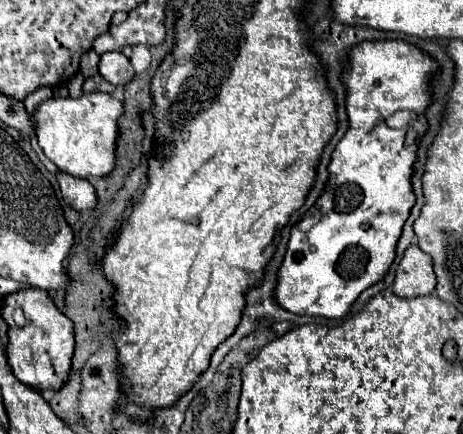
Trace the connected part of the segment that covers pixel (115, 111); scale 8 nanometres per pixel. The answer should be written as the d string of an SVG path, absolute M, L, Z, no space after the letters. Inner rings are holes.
M104 92L82 94L80 98L52 98L38 106L34 120L38 124L38 144L60 172L74 178L106 178L116 166L116 148L120 138L118 118L122 102Z

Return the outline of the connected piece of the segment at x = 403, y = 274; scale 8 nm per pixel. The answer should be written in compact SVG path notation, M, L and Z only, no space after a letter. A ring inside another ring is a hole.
M412 244L404 252L396 268L392 292L400 298L418 298L432 294L434 288L436 288L436 274L432 270L432 260L426 252L420 250L420 246Z

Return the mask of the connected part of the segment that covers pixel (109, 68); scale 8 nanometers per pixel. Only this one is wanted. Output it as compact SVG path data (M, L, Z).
M122 52L102 54L98 68L100 68L100 76L114 86L124 86L134 78L134 68Z

